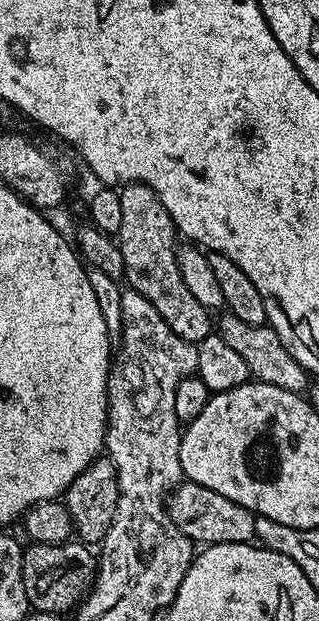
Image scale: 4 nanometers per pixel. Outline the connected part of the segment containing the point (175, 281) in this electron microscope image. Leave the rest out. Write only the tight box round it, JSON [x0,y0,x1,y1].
[115,183,215,343]

